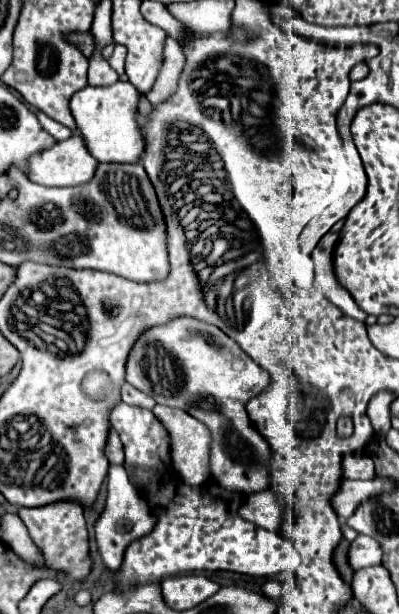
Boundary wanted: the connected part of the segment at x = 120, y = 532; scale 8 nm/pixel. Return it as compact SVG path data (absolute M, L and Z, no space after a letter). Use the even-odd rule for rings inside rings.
M110 465L107 473L107 502L105 510L99 514L95 522L95 542L99 548L99 554L107 568L115 570L121 566L125 548L131 544L131 540L145 536L155 524L155 518L149 514L147 504L143 498L133 490L133 484L129 482L123 466Z

